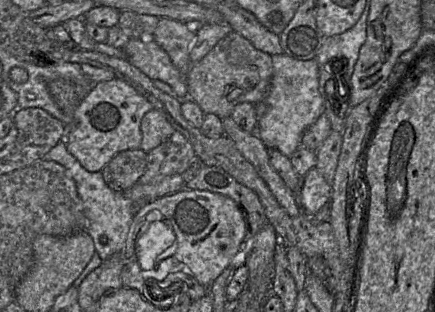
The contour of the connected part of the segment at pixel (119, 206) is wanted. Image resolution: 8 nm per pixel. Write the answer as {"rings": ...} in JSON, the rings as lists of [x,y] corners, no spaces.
{"rings":[[[65,141],[59,142],[42,159],[55,161],[65,167],[75,181],[78,194],[83,202],[89,220],[88,234],[94,242],[95,250],[104,261],[112,255],[122,253],[128,230],[133,218],[133,201],[123,192],[112,190],[105,182],[102,172],[89,172],[67,150]]]}

